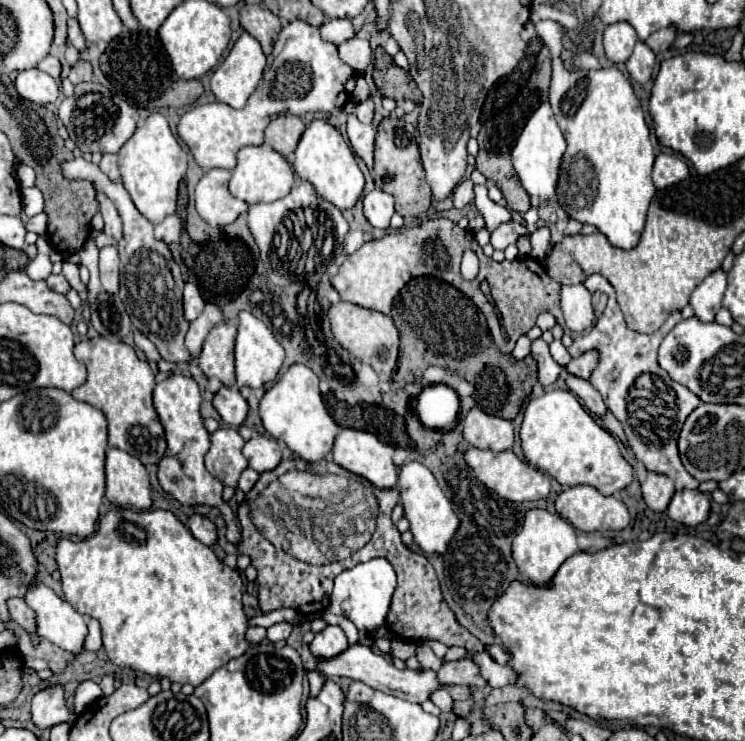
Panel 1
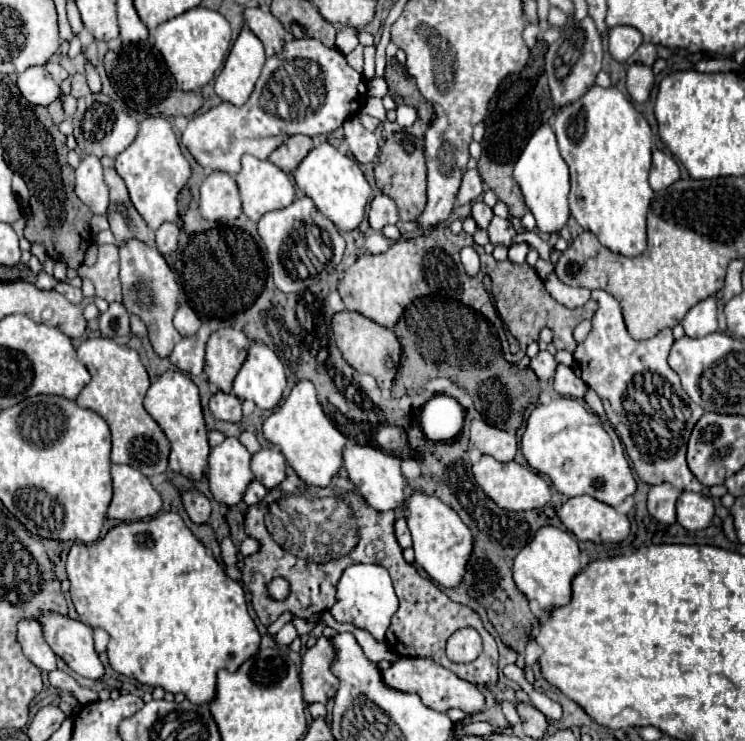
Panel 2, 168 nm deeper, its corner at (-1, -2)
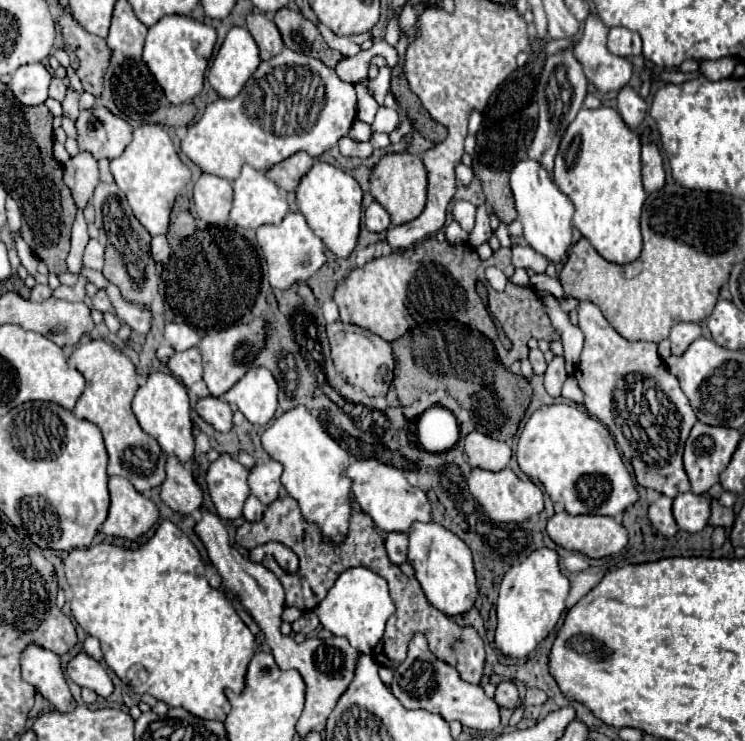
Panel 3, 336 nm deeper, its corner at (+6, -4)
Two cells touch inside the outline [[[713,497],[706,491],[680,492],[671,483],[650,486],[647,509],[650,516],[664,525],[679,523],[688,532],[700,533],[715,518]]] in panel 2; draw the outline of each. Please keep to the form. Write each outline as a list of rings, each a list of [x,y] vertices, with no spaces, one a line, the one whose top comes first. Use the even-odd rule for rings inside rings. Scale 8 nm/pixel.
[[[671,483],[650,486],[647,496],[647,509],[650,516],[667,526],[677,522],[675,506],[680,495],[681,492]]]
[[[706,491],[681,492],[675,506],[677,523],[688,532],[700,533],[701,530],[708,528],[716,517],[714,502],[713,497]]]

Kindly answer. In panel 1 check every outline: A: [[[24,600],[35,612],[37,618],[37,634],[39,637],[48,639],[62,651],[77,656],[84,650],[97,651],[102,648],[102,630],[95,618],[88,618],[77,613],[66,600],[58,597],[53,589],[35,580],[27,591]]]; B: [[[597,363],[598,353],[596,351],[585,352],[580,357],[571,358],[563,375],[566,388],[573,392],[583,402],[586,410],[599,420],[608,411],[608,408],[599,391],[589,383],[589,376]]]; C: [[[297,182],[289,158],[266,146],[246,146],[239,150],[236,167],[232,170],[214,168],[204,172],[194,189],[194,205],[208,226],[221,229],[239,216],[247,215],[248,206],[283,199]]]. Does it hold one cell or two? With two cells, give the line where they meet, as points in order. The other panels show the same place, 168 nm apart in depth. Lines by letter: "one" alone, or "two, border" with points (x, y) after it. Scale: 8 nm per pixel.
A: two, border (86, 617), (87, 633), (83, 641), (84, 649)
B: two, border (565, 369), (577, 376), (588, 380)
C: two, border (232, 170), (227, 183), (228, 190), (247, 206)

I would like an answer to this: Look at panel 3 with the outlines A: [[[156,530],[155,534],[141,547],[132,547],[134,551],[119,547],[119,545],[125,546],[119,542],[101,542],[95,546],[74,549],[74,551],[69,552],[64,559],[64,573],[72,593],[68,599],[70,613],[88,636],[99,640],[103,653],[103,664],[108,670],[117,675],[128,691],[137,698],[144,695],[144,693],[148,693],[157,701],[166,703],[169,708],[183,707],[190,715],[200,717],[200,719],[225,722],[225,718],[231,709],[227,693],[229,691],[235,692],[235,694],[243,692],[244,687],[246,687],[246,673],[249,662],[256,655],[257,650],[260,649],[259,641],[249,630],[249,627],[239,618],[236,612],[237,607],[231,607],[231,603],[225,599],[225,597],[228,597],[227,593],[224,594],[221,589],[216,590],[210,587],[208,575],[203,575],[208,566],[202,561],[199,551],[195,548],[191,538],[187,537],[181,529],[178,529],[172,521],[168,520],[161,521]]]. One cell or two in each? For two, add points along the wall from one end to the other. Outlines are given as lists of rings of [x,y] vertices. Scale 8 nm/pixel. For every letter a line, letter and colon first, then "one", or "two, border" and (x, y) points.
A: one

